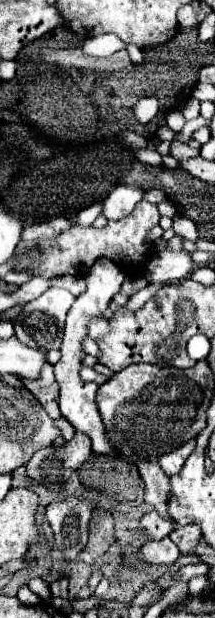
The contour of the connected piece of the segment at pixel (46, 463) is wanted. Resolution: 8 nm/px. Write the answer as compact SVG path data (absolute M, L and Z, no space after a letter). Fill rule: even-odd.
M76 431L72 441L68 441L66 445L36 451L30 463L26 465L28 477L52 491L60 491L62 485L70 479L70 475L90 455L92 455L92 447L88 437Z

